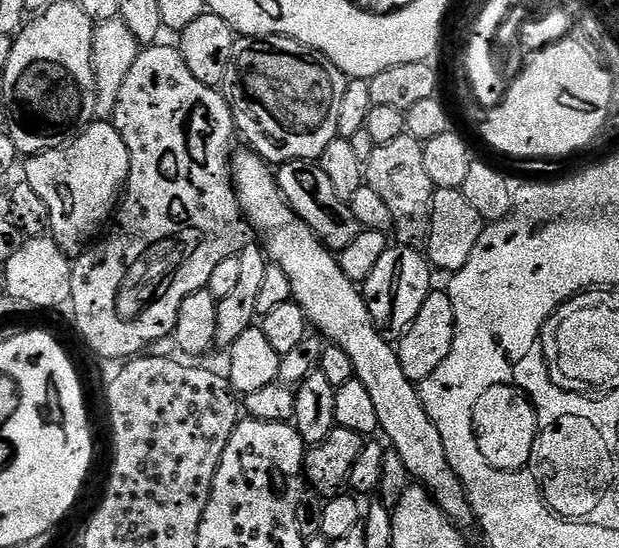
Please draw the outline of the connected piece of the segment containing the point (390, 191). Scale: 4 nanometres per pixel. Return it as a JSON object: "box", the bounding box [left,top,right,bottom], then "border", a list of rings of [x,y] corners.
{"box":[364,133,435,244],"border":[[[405,133],[390,140],[388,144],[374,146],[371,160],[364,162],[365,182],[387,204],[387,212],[391,212],[393,221],[391,230],[398,234],[405,244],[417,244],[429,233],[429,205],[435,189],[431,176],[427,172],[427,164],[423,160],[424,145],[419,140]]]}

